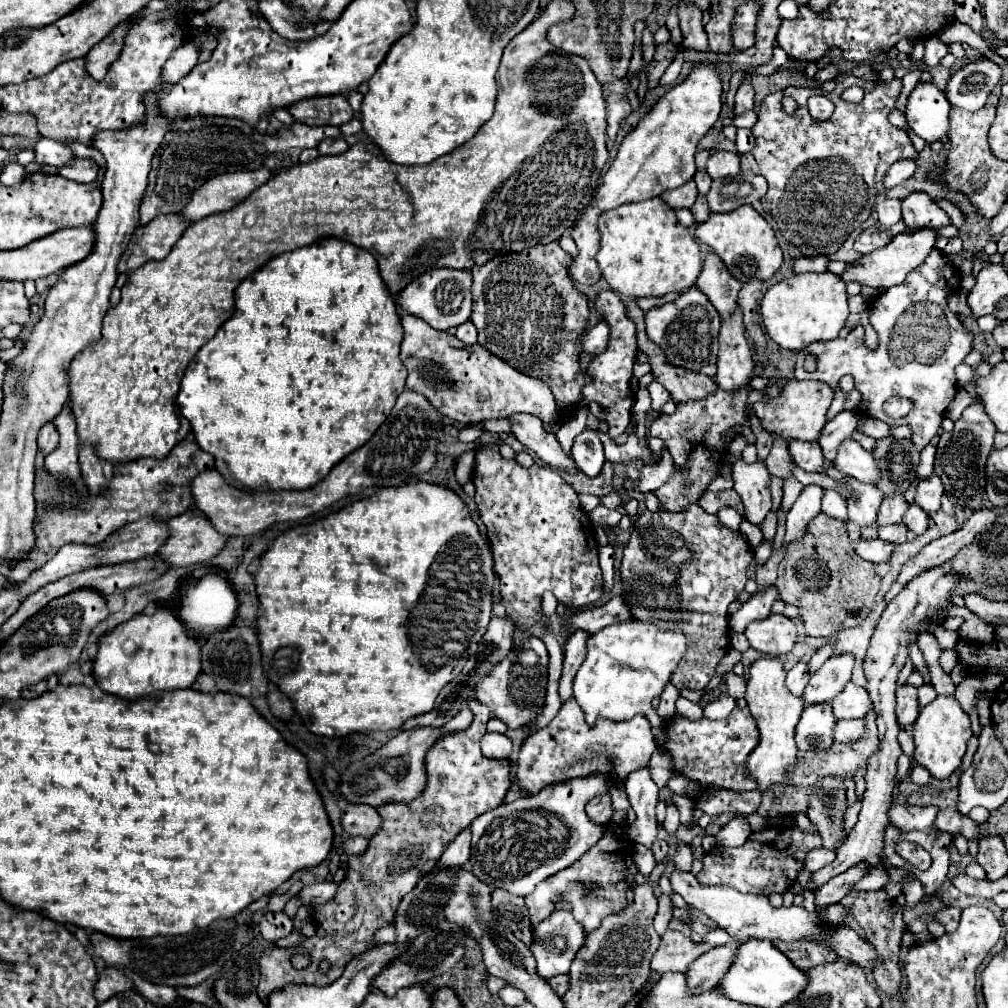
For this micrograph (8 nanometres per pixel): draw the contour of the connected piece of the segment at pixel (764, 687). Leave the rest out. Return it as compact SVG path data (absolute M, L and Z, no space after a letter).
M764 656L764 658L756 660L748 668L748 676L750 678L748 678L748 688L746 688L744 698L748 702L748 708L754 716L754 720L758 722L758 730L760 730L760 744L750 754L748 768L752 770L752 776L758 780L758 788L768 790L768 786L782 784L788 766L796 764L798 748L794 742L794 728L796 728L796 722L800 720L804 702L802 702L802 698L794 696L786 688L786 672L784 672L782 658Z

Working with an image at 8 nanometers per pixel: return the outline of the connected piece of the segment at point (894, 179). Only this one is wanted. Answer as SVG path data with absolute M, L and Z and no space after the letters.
M898 160L898 162L894 162L890 166L890 170L886 172L886 176L884 176L884 188L888 190L888 188L894 188L894 186L902 184L904 180L908 180L914 174L914 170L916 170L914 160Z

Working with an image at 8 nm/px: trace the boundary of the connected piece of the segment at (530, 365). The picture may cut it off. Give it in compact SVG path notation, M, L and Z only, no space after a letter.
M550 242L476 266L472 270L474 304L470 316L478 330L478 344L516 370L546 382L562 416L576 408L576 400L582 396L580 390L588 382L580 374L578 344L586 332L590 308L586 296L568 278L568 262L572 262L572 256L558 242Z

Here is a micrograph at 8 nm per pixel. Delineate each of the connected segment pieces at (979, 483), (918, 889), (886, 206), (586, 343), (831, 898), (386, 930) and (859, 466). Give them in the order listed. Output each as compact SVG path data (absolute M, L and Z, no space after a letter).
M972 402L956 420L954 430L944 432L940 436L940 442L936 446L936 464L934 472L944 482L946 496L956 508L968 508L968 510L980 510L984 506L984 486L986 486L986 474L984 464L994 444L996 426L980 406L980 402Z
M919 880L902 884L903 893L906 897L906 906L914 907L924 897L924 886Z
M886 198L876 204L876 212L878 212L880 228L888 230L890 226L894 226L902 218L902 200L900 198L894 198L894 200Z
M598 322L594 328L588 330L582 338L582 352L584 354L598 354L608 344L608 326Z
M856 864L854 868L830 878L824 886L820 886L814 896L816 896L816 908L826 908L826 906L832 906L832 904L838 904L848 892L850 888L868 874L868 868L866 864Z
M393 925L381 928L374 938L374 946L378 944L392 943L396 941L396 932Z
M848 438L838 446L838 454L834 458L836 470L854 476L862 482L876 484L880 480L880 470L876 470L876 462L872 462L872 454L866 452L856 440Z

